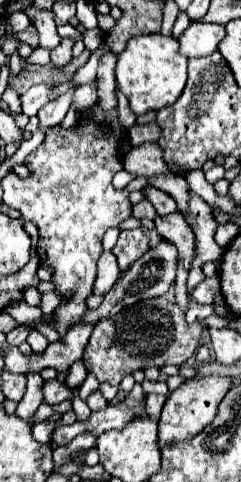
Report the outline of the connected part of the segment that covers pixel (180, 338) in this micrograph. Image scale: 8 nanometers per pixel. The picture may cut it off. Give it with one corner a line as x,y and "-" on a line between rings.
154,297
126,307
120,315
112,319
102,319
86,345
84,367
100,383
120,385
122,377
144,367
164,367
164,365
182,365
186,363
200,345
200,333
206,325
188,325
184,311
166,297

